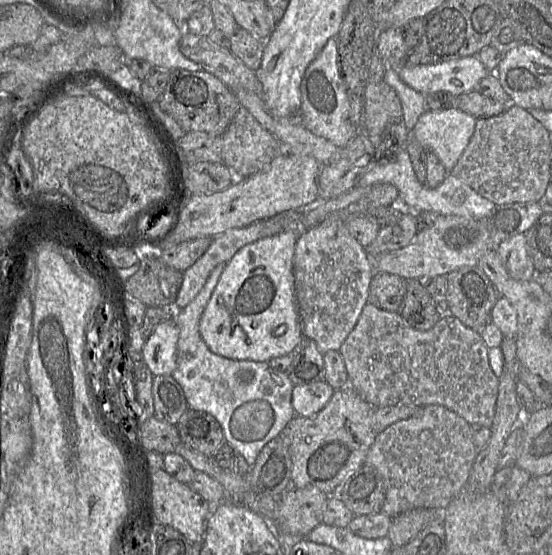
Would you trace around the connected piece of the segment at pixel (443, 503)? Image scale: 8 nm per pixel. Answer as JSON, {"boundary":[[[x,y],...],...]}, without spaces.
{"boundary":[[[427,405],[415,415],[400,420],[377,434],[365,464],[374,466],[382,475],[386,497],[381,512],[390,518],[416,508],[445,509],[466,489],[477,452],[471,425],[460,415],[441,405]]]}

